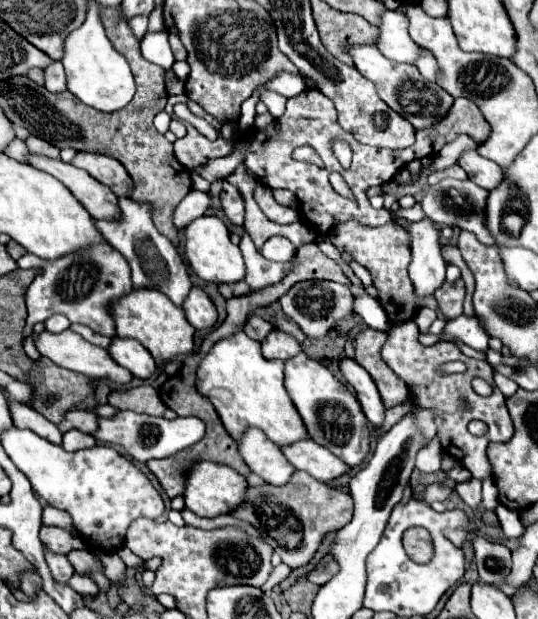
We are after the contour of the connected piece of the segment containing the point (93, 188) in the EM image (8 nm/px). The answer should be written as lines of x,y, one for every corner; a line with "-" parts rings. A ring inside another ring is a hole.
30,156
30,164
58,178
84,204
84,208
92,214
92,218
116,220
120,216
116,194
106,184
92,178
86,170
80,170
62,160
42,156

